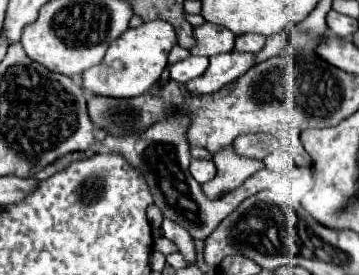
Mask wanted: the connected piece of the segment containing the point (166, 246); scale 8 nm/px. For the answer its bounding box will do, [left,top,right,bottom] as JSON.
[154,237,178,255]

